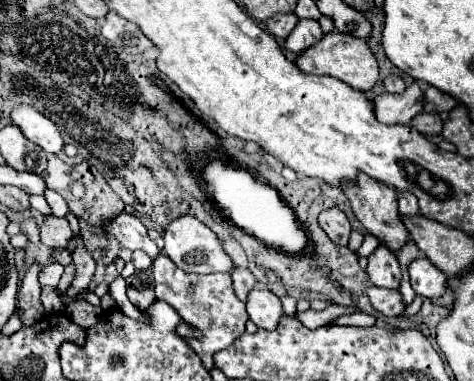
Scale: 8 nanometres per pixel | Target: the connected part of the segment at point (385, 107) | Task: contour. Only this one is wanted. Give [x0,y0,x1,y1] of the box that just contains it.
[373,82,423,124]

